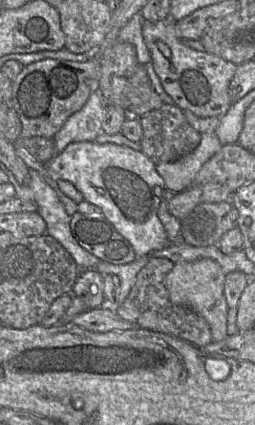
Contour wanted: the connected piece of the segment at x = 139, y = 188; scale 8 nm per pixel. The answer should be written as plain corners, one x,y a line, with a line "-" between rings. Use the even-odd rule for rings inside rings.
74,142
47,163
47,171
55,180
72,183
81,192
84,201
98,206
117,232
130,242
136,256
143,256
152,250
161,250
172,244
157,215
162,200
169,197
169,191
164,179
156,170
156,164
142,151
113,143

